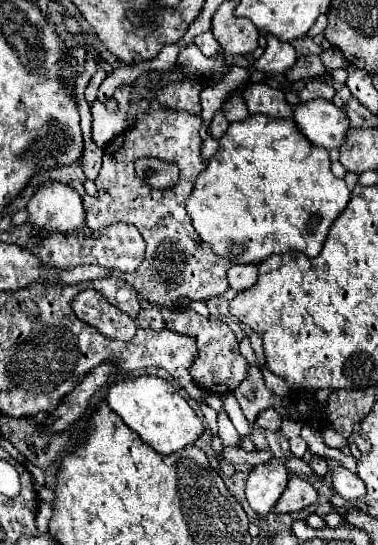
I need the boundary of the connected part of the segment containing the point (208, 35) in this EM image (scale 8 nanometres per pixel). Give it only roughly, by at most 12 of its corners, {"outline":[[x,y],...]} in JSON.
{"outline":[[204,32],[196,38],[196,46],[204,56],[218,52],[218,42],[212,32]]}

